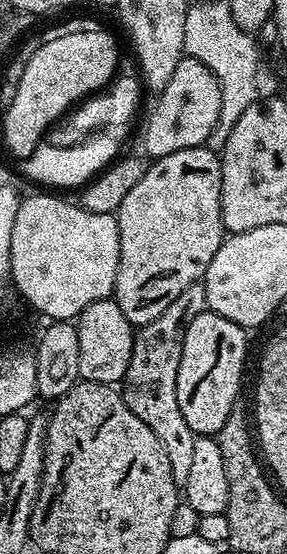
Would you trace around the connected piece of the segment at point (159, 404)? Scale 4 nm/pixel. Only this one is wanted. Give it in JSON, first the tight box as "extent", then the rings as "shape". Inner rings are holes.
{"extent":[120,281,207,484],"shape":[[[205,281],[193,282],[146,326],[137,327],[132,348],[132,360],[128,360],[128,372],[120,383],[120,393],[124,404],[156,432],[160,444],[164,444],[164,452],[168,452],[168,464],[172,464],[172,476],[180,484],[188,480],[188,471],[192,465],[196,436],[192,428],[188,428],[188,420],[184,420],[184,412],[180,412],[180,400],[176,400],[176,372],[180,372],[180,356],[182,341],[186,335],[188,324],[197,314],[207,309]]]}

